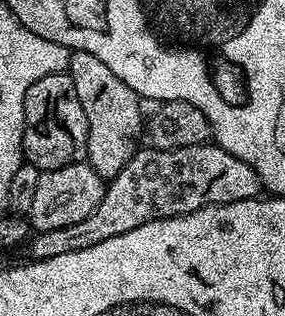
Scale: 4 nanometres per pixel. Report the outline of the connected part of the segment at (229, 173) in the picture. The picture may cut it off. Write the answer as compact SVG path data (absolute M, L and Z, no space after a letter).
M217 144L175 150L142 148L115 178L106 182L104 196L88 220L68 224L68 228L37 231L28 242L29 257L39 262L67 252L80 252L80 248L92 248L92 244L112 240L112 236L132 232L132 228L140 228L140 224L152 220L184 216L205 206L232 204L236 200L257 198L259 194L258 173Z

